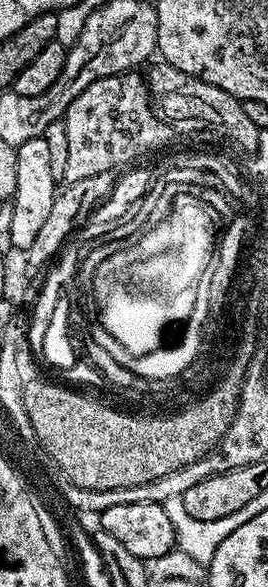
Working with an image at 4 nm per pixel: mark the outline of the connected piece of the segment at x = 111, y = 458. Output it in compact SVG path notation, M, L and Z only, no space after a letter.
M237 354L235 358L236 367L232 367L232 375L224 379L224 387L220 387L212 399L204 399L200 407L192 407L188 415L175 415L176 419L137 421L125 418L108 411L99 398L80 395L76 389L60 397L25 397L26 414L41 449L74 485L99 491L146 485L215 452L236 417L240 387L248 368L246 354Z

